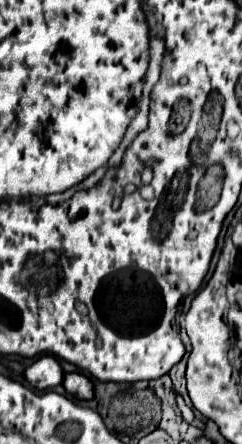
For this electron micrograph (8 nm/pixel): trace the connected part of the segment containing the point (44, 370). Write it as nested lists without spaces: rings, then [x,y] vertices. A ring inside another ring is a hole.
[[[41,356],[37,362],[33,362],[25,370],[27,382],[37,390],[47,390],[47,388],[59,386],[63,382],[63,376],[65,374],[53,356]]]

